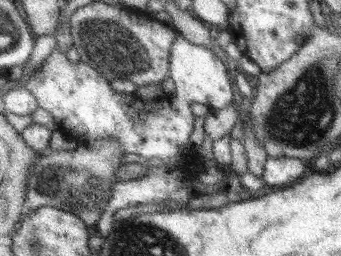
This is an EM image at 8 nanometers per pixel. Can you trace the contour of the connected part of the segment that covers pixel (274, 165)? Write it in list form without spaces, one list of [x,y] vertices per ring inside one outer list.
[[[268,157],[266,170],[261,177],[264,183],[271,187],[290,186],[299,182],[306,172],[306,164],[298,158],[292,157]]]

